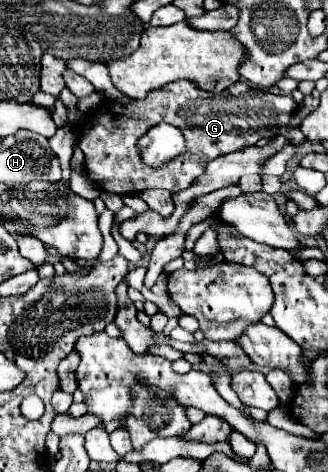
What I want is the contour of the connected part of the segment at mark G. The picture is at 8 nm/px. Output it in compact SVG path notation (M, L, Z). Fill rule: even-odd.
M179 80L171 82L171 86L163 86L163 90L151 90L147 98L131 100L125 106L109 100L91 114L91 120L85 118L79 128L77 146L85 154L87 176L105 192L119 196L143 192L149 188L179 192L189 188L213 158L257 144L261 130L273 132L275 128L289 124L295 110L297 104L291 96L279 96L263 90L247 90L237 98L229 96L227 90L205 96L205 92L199 90L193 82ZM159 122L169 122L183 132L187 140L187 154L171 160L161 168L149 168L141 162L135 144L141 134Z

